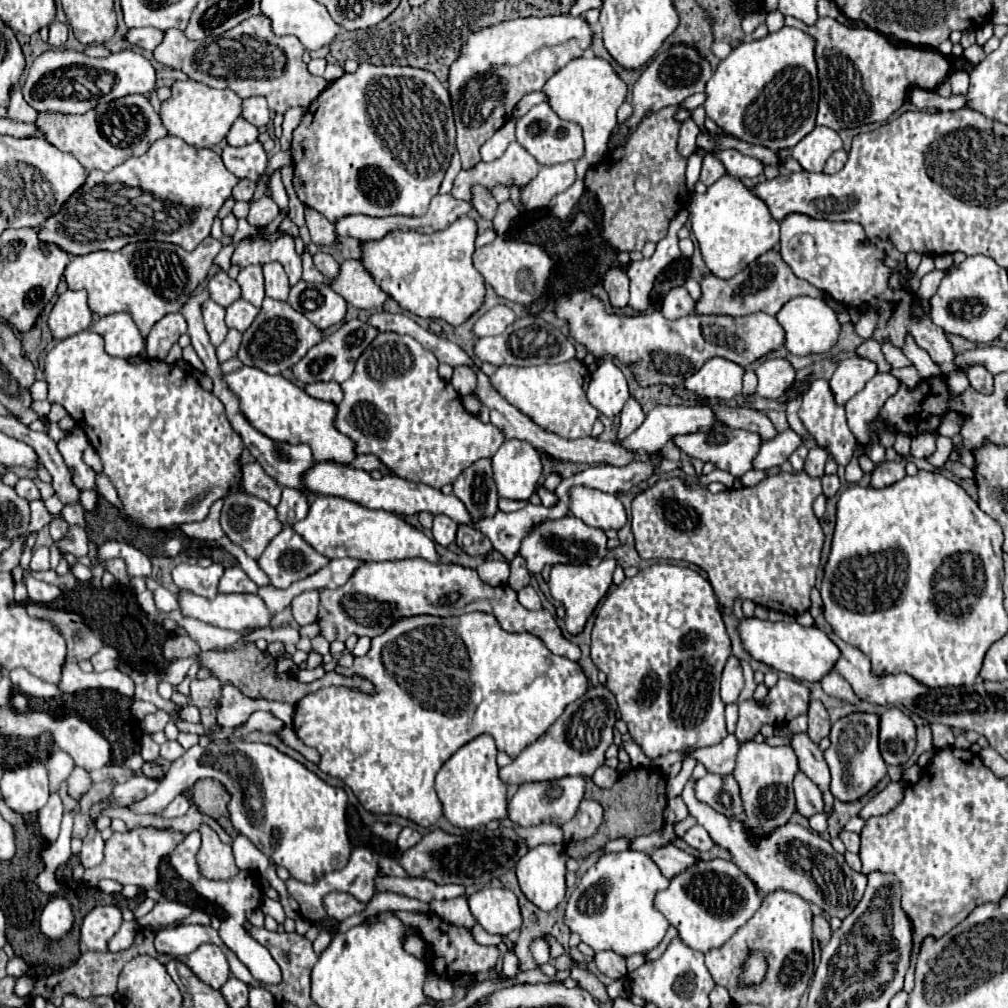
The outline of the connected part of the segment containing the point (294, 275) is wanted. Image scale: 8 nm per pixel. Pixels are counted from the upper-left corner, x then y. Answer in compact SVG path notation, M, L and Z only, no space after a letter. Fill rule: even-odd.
M280 231L280 237L276 241L264 239L262 233L244 237L232 255L232 265L238 265L240 269L252 263L264 265L268 261L278 261L284 267L286 275L290 277L290 285L296 285L300 281L302 261L294 251L292 235L286 231Z

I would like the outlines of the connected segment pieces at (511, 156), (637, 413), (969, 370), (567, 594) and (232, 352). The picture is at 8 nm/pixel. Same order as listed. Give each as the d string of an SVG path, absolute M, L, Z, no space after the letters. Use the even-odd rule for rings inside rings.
M512 141L502 157L494 161L480 161L472 169L462 169L454 181L452 197L472 201L472 189L482 185L492 191L496 185L526 187L540 171L540 163L518 143Z
M630 397L630 399L626 401L622 413L620 413L620 427L618 427L616 439L618 439L618 441L626 439L632 431L636 431L636 429L642 425L644 419L646 419L646 413L644 413L642 407Z
M966 365L964 373L976 391L992 393L992 375L984 369L984 365Z
M604 559L598 567L588 567L588 565L554 565L550 571L550 593L554 599L558 599L564 609L566 609L566 629L568 633L576 635L584 629L586 619L592 615L594 607L598 605L598 601L606 595L608 587L612 585L612 573L614 573L616 561L614 559Z
M230 329L224 343L216 349L216 355L218 355L218 361L228 361L232 357L236 357L238 349L240 349L240 343L242 343L242 333L238 333L236 329Z

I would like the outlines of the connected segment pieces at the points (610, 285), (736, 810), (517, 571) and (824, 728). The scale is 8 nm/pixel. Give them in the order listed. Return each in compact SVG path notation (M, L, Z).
M612 267L604 275L602 285L604 285L604 289L610 295L610 305L614 309L622 309L622 307L628 305L628 283L630 283L628 281L628 275L620 267Z
M706 773L696 781L696 797L698 801L706 801L722 815L740 815L744 811L740 785L732 775L716 775Z
M516 553L516 557L512 559L510 563L510 579L508 579L508 585L514 589L514 591L520 591L522 587L526 587L530 583L530 575L528 575L528 569L526 569L526 561L520 553Z
M810 701L808 707L808 737L814 743L820 743L830 733L830 717L826 707L820 701Z

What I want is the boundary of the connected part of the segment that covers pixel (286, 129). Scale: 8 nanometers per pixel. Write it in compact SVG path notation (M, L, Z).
M302 107L290 108L284 113L282 127L282 136L280 137L280 145L283 151L289 150L291 146L292 132L299 125L306 109Z

